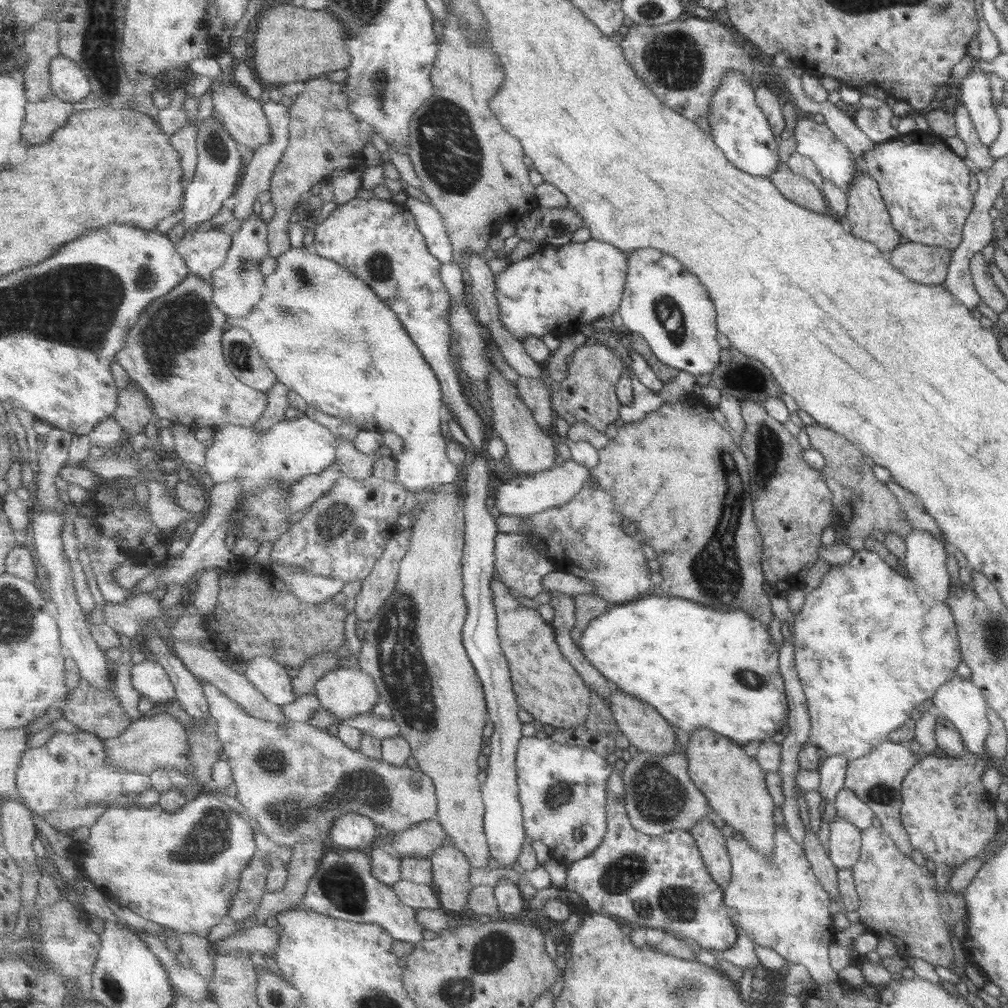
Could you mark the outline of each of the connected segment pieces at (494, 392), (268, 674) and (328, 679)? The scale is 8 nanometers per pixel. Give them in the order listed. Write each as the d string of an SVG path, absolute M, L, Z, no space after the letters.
M496 369L489 378L489 383L489 404L493 409L495 430L507 446L507 455L511 458L511 464L525 476L556 467L556 458L559 456L558 439L553 433L547 433L545 428L542 428L533 410L521 397L515 382Z
M254 657L244 673L270 701L282 708L299 700L293 683L295 673L274 657Z
M358 666L337 667L318 681L317 693L323 707L331 710L338 718L349 719L358 714L370 713L381 703L380 691L374 677Z

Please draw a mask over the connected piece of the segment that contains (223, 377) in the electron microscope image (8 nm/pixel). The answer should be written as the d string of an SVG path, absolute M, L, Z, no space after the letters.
M195 273L191 274L185 282L177 286L170 294L155 300L153 304L147 308L140 320L141 322L129 332L129 343L126 345L126 348L120 352L120 362L122 362L122 365L126 366L134 383L145 390L145 393L150 398L150 402L158 414L158 418L167 418L172 423L185 424L196 430L204 428L204 426L222 427L226 424L255 426L261 418L264 418L265 412L269 409L269 393L262 392L257 388L252 388L249 384L246 384L245 381L240 380L229 363L225 360L223 336L227 328L230 327L230 317L221 308L218 308L218 305L215 303L215 290L212 280L206 280Z

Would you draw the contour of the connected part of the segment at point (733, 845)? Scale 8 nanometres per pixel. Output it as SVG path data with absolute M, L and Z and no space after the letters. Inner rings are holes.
M774 827L774 842L773 854L764 857L758 854L758 851L744 838L726 840L726 844L729 845L729 855L733 859L733 878L724 886L725 905L729 908L729 916L735 924L746 930L756 945L776 950L789 963L802 964L816 986L836 982L839 978L829 961L829 948L834 933L829 894L819 883L803 850L790 837L786 828Z

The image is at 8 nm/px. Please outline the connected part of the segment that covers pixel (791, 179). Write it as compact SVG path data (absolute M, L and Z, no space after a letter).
M779 162L776 172L773 172L768 178L788 200L800 207L820 215L830 213L823 193L807 178L794 174L787 163Z

